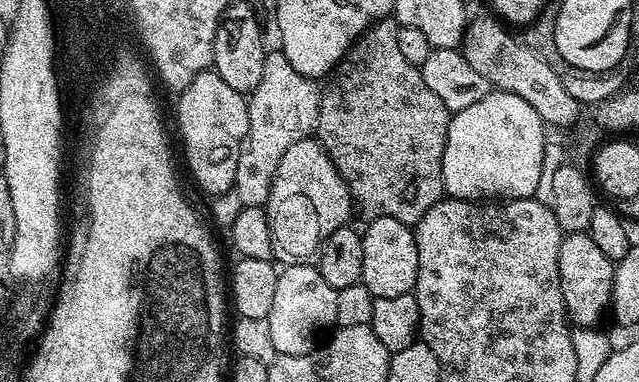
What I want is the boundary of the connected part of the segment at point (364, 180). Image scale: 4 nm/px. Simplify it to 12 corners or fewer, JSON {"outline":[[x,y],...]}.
{"outline":[[389,16],[321,89],[316,139],[367,217],[443,199],[452,113]]}

